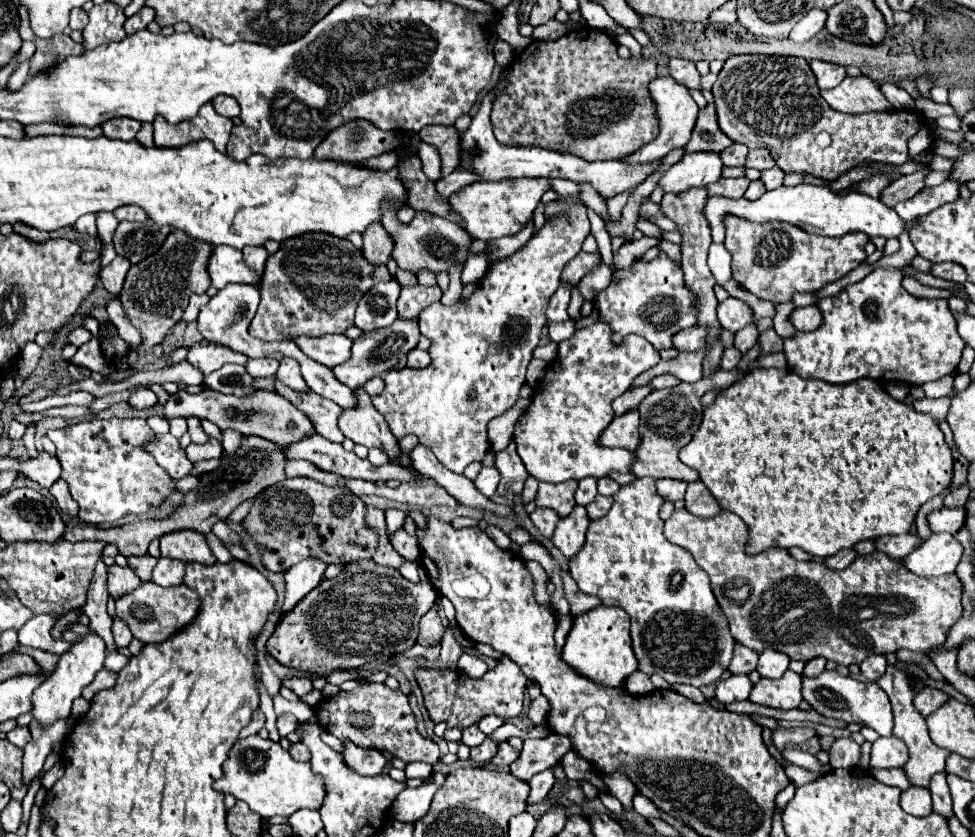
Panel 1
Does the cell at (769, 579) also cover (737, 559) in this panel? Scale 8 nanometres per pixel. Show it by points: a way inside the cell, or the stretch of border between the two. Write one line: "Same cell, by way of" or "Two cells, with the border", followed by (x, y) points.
Same cell, by way of (750, 576)

